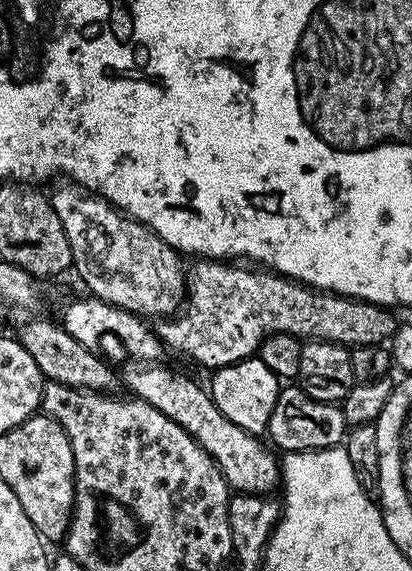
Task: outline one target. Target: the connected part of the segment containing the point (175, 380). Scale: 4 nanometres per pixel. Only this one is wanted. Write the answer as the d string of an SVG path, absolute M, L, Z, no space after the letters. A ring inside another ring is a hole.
M136 362L131 366L133 368L126 369L124 376L122 372L122 384L132 391L129 393L166 414L166 418L178 422L182 430L186 430L211 454L224 479L237 493L268 494L275 484L277 487L282 468L277 457L276 460L272 457L273 449L261 437L242 430L242 426L234 426L234 422L230 422L230 418L223 416L218 406L214 406L211 395L205 389L203 392L194 381L187 380L172 368L163 368L164 364L160 362Z

